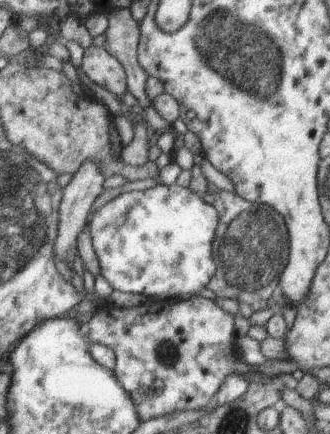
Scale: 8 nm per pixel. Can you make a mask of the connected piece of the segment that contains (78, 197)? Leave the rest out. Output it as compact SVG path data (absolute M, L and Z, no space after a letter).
M86 161L66 186L66 200L62 200L62 228L58 230L58 259L65 263L73 263L77 256L77 238L87 225L94 201L103 191L104 180L104 176L99 172L99 165Z

